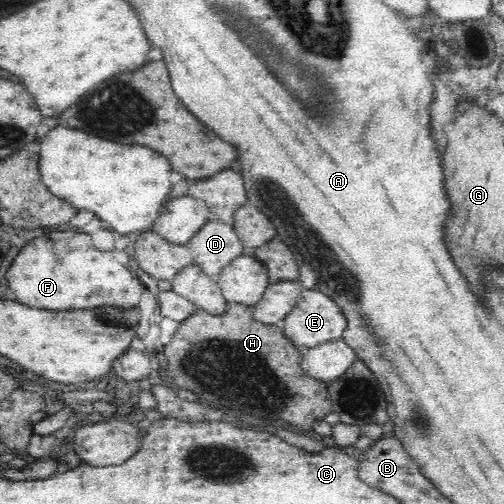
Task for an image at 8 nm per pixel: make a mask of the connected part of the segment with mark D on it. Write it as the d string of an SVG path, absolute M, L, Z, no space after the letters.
M209 220L185 244L198 265L211 278L217 278L225 266L242 256L243 242L233 225Z

